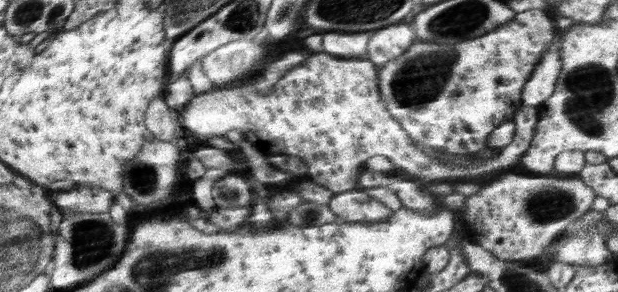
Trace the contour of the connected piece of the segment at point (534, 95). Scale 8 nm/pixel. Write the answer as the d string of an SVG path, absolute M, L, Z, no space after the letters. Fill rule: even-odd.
M556 32L556 42L541 56L541 63L536 67L532 76L529 76L528 84L525 84L521 92L521 100L524 106L539 106L545 103L556 90L557 78L560 78L561 56L559 56L559 34Z

